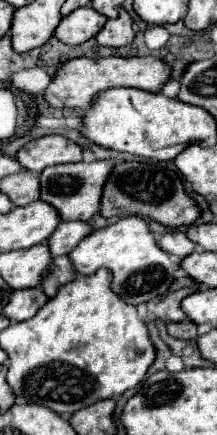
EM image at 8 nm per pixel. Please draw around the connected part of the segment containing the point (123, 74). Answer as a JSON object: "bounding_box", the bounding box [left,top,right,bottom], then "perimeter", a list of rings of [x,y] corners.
{"bounding_box":[44,56,170,110],"perimeter":[[[108,56],[108,58],[72,58],[58,66],[56,74],[52,76],[50,84],[44,90],[44,100],[52,108],[72,108],[72,110],[86,110],[90,108],[96,92],[114,88],[114,86],[126,86],[126,88],[138,88],[146,92],[158,92],[160,86],[170,78],[170,66],[166,66],[158,58],[120,58],[120,56]]]}

